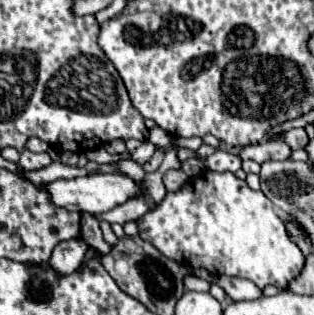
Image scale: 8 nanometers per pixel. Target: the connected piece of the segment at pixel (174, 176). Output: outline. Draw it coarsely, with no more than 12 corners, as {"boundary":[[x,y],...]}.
{"boundary":[[169,170],[163,176],[168,192],[176,192],[189,180],[181,170]]}

